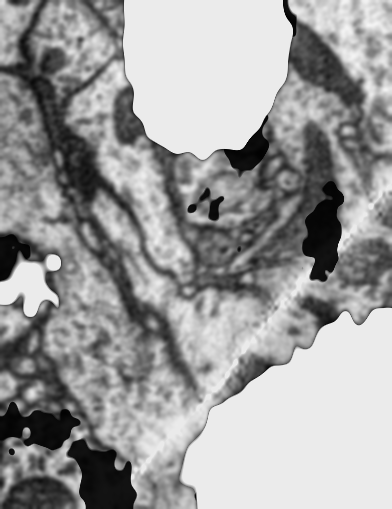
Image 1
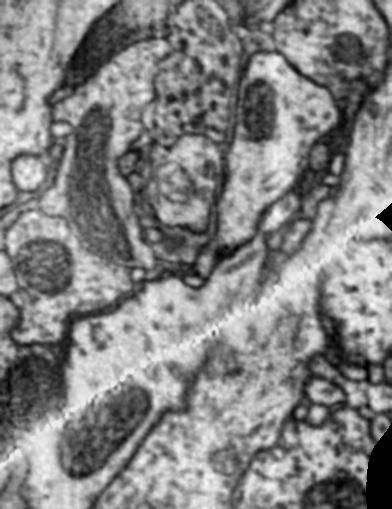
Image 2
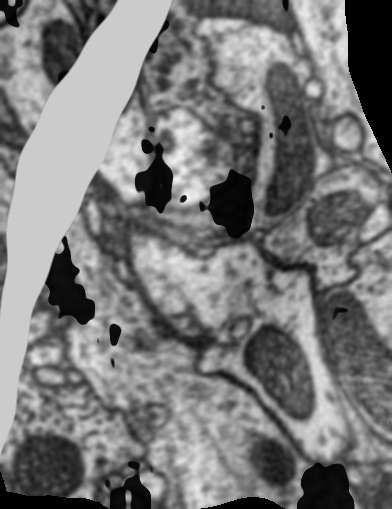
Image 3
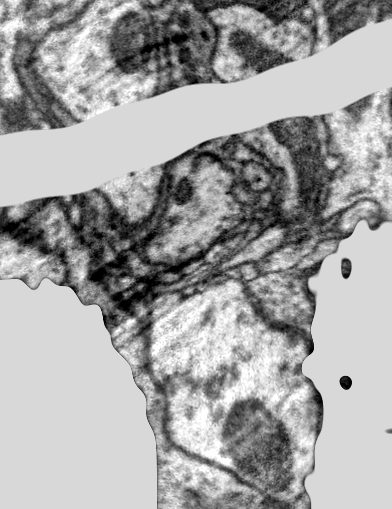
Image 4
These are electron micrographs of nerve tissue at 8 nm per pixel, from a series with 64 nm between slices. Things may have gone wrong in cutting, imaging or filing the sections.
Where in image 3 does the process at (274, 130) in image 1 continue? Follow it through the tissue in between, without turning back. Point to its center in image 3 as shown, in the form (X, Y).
(262, 70)

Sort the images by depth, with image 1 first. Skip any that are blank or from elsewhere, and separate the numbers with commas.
1, 2, 3, 4

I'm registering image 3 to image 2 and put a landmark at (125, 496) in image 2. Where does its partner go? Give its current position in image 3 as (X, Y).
(265, 444)

